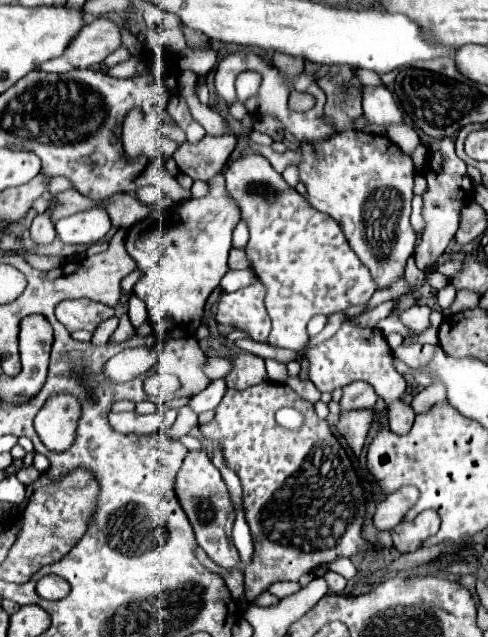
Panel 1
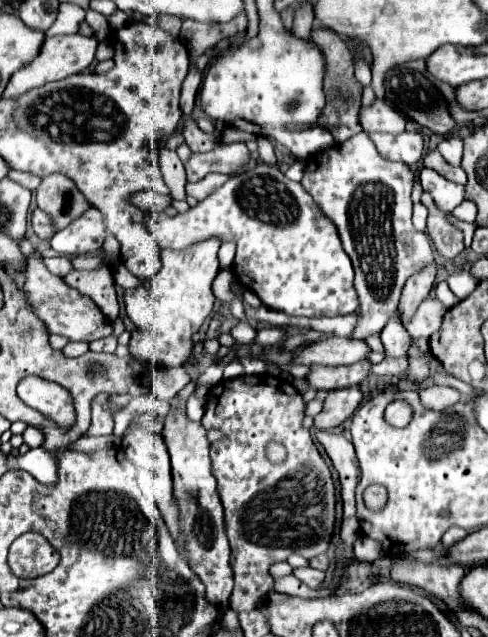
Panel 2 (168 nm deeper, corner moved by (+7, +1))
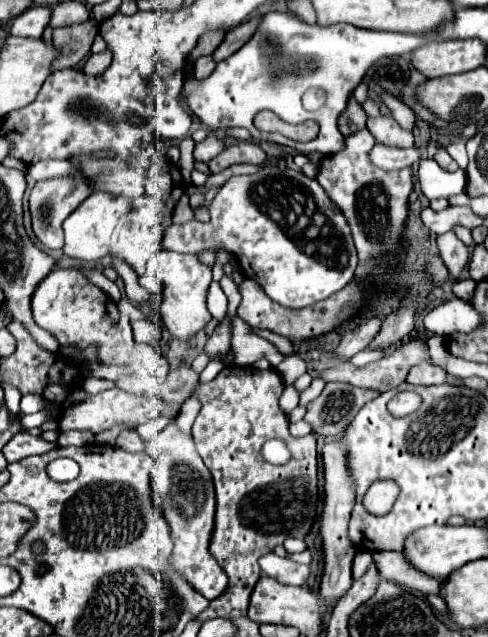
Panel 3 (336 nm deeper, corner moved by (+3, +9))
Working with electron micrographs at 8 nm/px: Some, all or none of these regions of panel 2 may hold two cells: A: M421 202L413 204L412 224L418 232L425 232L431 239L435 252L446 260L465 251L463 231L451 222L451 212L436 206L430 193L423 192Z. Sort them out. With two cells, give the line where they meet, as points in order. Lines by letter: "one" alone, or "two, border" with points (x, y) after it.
A: two, border (421, 201), (428, 212), (425, 231)

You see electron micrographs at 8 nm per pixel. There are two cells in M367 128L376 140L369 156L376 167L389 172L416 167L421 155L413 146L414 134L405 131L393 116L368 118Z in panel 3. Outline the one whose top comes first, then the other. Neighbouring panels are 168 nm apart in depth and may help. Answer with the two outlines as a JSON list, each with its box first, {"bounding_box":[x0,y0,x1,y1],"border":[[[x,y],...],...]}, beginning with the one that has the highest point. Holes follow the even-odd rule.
[{"bounding_box":[367,116,414,149],"border":[[[375,116],[375,118],[367,119],[367,128],[373,137],[376,144],[382,146],[405,149],[413,147],[414,134],[405,131],[405,128],[400,126],[393,116]]]},{"bounding_box":[370,144,421,172],"border":[[[375,144],[371,149],[370,161],[382,170],[395,172],[403,168],[414,168],[421,155],[413,146],[405,149],[390,148]]]}]

